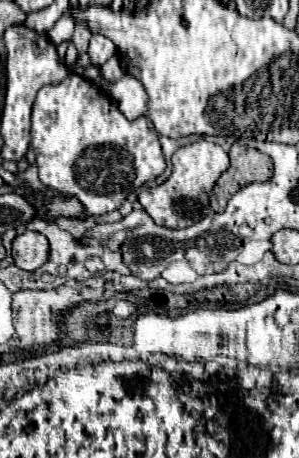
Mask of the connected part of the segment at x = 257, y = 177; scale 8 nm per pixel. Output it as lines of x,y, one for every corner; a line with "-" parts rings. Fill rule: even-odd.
234,143
230,149
230,167
220,175
212,193
210,207
220,213
226,209
228,199
248,183
266,181
272,175
272,159
258,149

